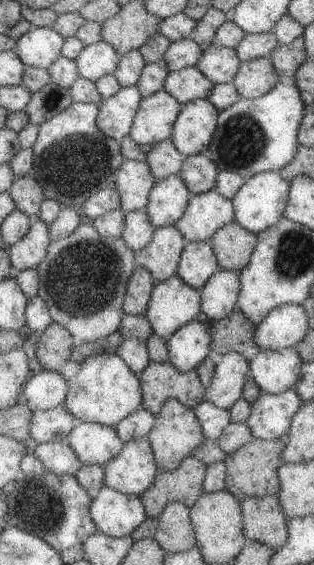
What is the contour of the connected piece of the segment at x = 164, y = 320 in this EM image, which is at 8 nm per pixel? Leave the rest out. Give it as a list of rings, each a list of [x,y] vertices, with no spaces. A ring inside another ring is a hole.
[[[173,275],[154,283],[142,315],[149,322],[152,332],[166,341],[178,328],[196,319],[199,313],[198,291]]]

